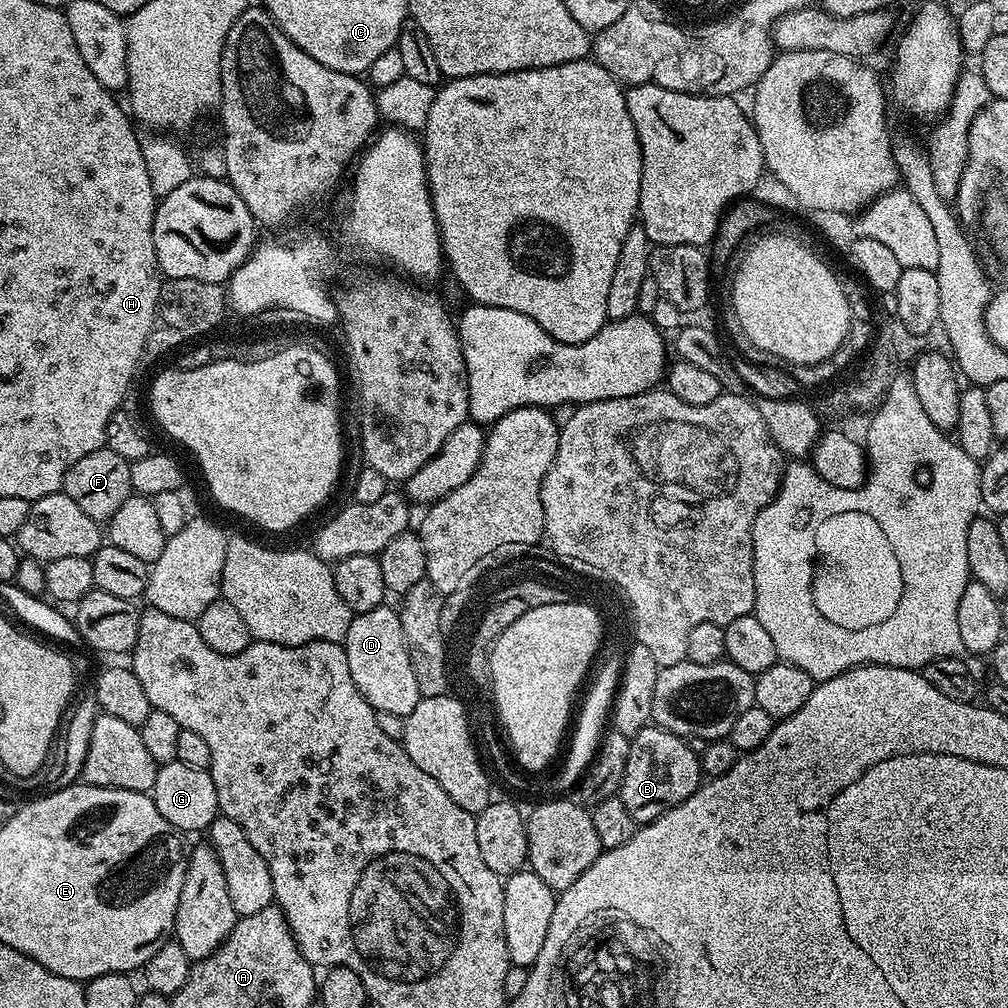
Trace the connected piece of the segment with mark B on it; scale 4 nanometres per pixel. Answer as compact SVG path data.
M643 728L637 736L631 737L631 742L630 758L626 758L618 795L626 810L630 810L630 818L643 826L666 815L700 789L700 758L697 749L692 749L693 745L685 737L676 736L664 728Z

